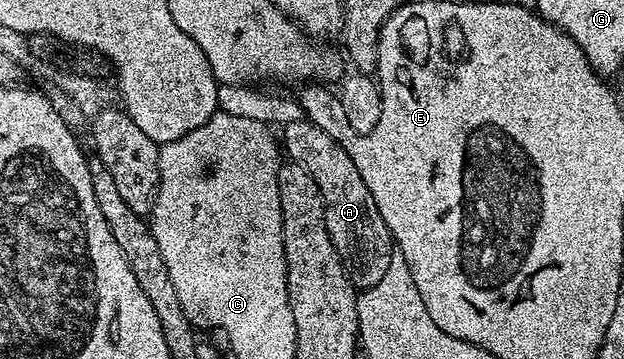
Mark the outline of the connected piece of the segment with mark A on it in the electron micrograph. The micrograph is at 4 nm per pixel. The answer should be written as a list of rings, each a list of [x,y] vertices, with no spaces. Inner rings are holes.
[[[310,120],[283,126],[282,133],[283,152],[291,160],[305,165],[310,175],[314,175],[318,191],[322,191],[326,231],[330,231],[330,239],[338,251],[348,278],[357,290],[374,287],[381,282],[382,275],[386,275],[386,267],[390,267],[394,242],[392,233],[378,211],[378,203],[374,203],[374,195],[370,195],[370,187],[362,183],[362,175],[358,175],[358,167],[354,167],[354,159],[346,155],[346,151],[330,135],[326,135]]]

